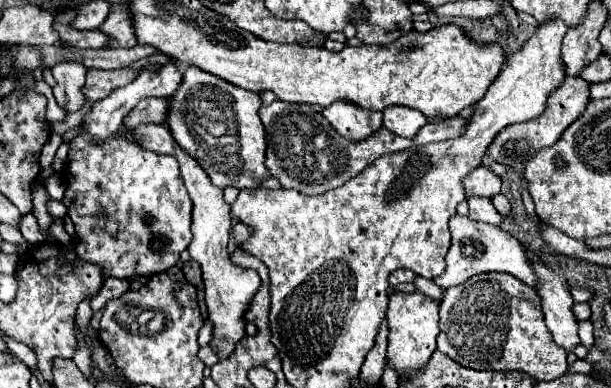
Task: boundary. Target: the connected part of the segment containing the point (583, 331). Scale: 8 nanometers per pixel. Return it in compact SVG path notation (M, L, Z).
M582 320L582 322L578 322L578 326L580 326L580 340L582 340L582 344L584 344L586 348L592 348L592 344L594 344L592 320Z

